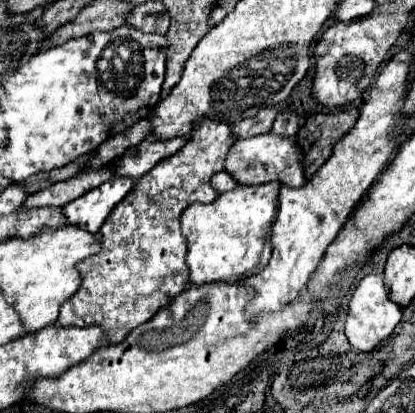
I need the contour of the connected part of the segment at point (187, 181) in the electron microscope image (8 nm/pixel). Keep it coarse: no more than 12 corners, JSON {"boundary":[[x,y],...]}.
{"boundary":[[203,119],[97,231],[59,325],[117,345],[189,287],[179,217],[235,137]]}

